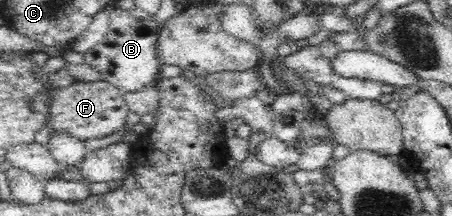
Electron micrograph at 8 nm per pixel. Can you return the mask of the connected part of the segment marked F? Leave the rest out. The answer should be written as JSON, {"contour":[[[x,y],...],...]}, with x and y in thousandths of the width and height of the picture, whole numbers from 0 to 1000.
{"contour":[[[228,366],[206,380],[164,375],[157,394],[124,426],[108,495],[106,574],[119,620],[155,620],[179,657],[197,644],[230,639],[257,620],[277,583],[288,523],[270,421]]]}

